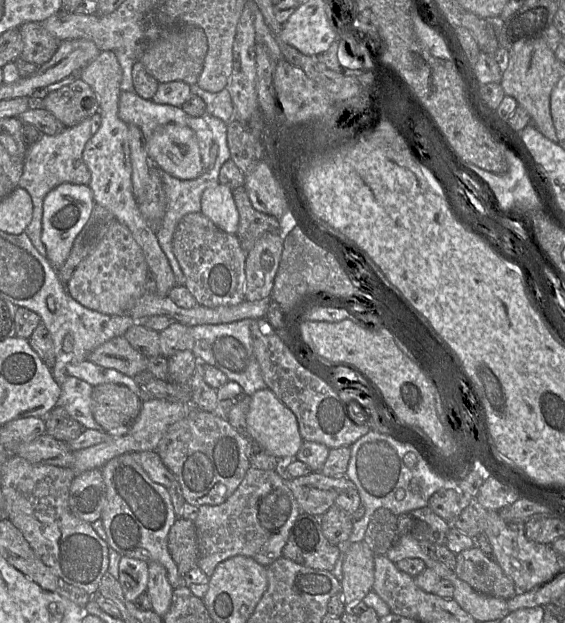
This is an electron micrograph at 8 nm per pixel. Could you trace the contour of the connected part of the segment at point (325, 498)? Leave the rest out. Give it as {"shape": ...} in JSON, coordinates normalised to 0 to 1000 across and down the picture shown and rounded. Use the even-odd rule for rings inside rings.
{"shape":[[[552,756],[542,764],[510,769],[508,774],[533,820],[556,828],[575,825],[611,787],[632,785],[612,762],[588,767],[568,756]]]}

